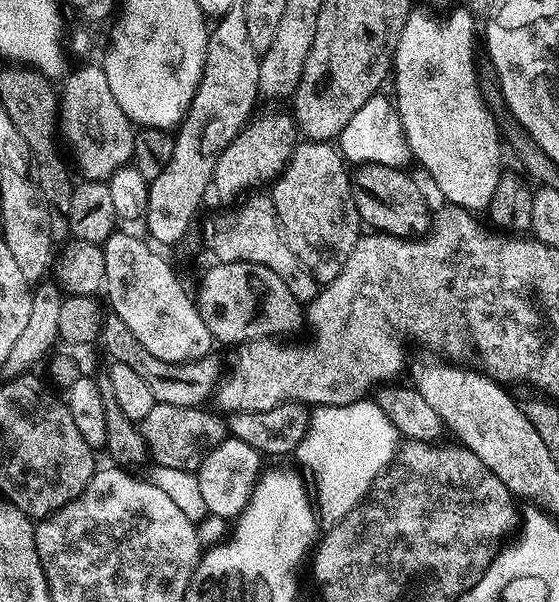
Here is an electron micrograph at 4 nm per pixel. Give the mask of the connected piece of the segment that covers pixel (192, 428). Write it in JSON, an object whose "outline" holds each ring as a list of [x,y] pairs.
{"outline":[[[157,403],[150,415],[146,415],[146,419],[138,425],[148,448],[148,457],[162,467],[178,467],[193,471],[199,469],[204,456],[224,442],[226,436],[225,418],[219,412],[207,413],[206,410],[207,408],[194,405],[174,407]]]}

